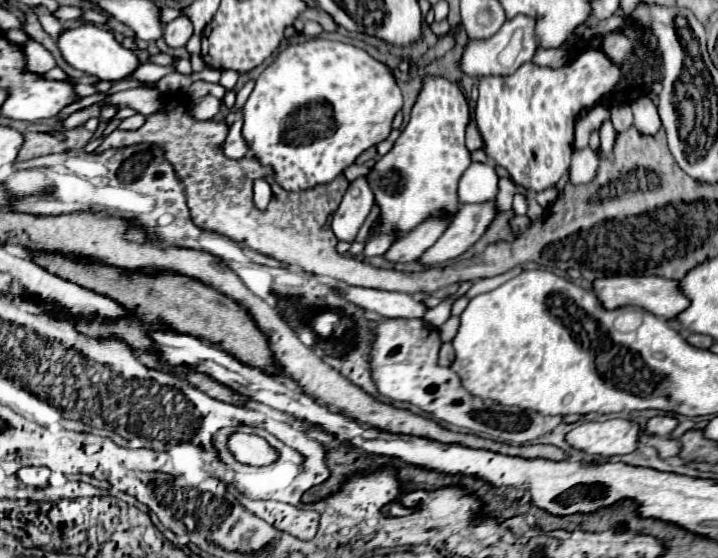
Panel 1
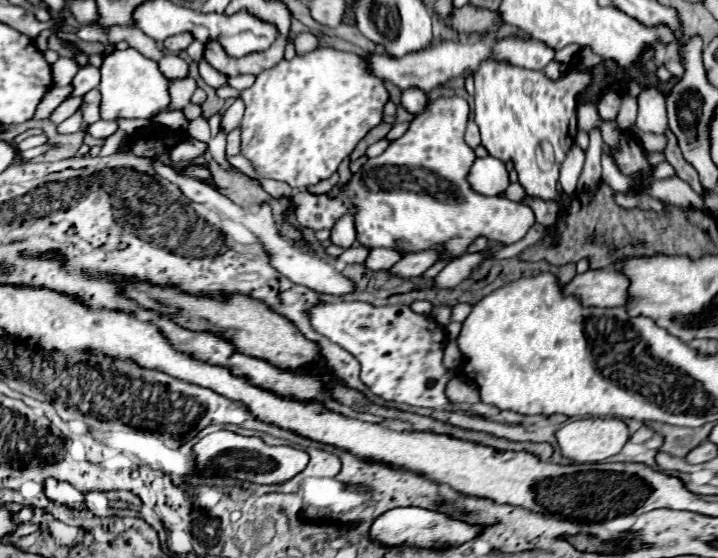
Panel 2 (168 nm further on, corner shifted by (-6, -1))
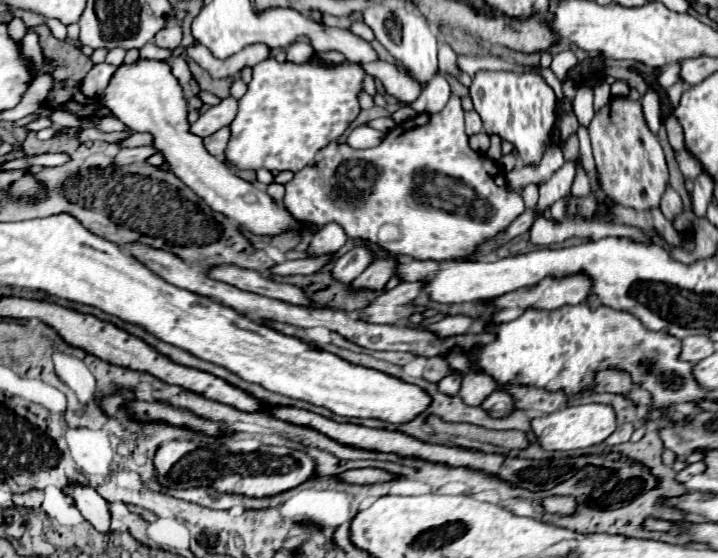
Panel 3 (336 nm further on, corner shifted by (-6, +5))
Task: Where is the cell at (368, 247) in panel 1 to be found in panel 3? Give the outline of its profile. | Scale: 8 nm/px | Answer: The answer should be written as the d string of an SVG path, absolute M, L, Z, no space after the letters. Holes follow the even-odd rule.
M330 255L314 257L314 259L298 259L298 261L284 261L270 267L272 275L312 275L316 273L324 263L328 263Z

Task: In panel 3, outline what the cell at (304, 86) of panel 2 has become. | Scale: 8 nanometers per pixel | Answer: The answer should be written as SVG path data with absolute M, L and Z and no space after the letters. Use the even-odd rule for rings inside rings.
M266 59L266 61L258 63L258 65L254 67L254 77L252 77L252 81L250 81L250 85L248 85L246 95L238 101L238 115L236 115L236 119L230 123L230 141L228 141L228 149L224 151L226 161L228 161L232 167L236 167L236 169L260 169L260 167L264 167L264 169L270 169L270 171L286 171L286 169L290 169L290 171L294 171L294 173L300 171L302 167L310 165L310 163L314 161L316 153L318 153L322 147L326 147L330 141L338 139L338 137L348 129L348 125L356 119L356 115L360 113L358 91L362 89L362 79L364 79L364 69L362 69L360 65L356 65L356 63L344 63L344 65L340 65L340 67L326 67L326 65L318 63L318 61L308 61L308 63L302 63L302 65L296 65L296 63L290 63L290 61L278 63L276 59Z

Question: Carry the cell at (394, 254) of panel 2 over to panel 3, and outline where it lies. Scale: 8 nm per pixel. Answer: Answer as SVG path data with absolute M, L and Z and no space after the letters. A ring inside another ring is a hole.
M358 245L358 247L354 247L352 251L344 253L344 255L336 261L336 265L334 265L334 269L332 269L332 277L334 277L336 281L340 281L340 283L350 283L350 281L354 281L372 261L374 261L374 253L372 253L370 249Z

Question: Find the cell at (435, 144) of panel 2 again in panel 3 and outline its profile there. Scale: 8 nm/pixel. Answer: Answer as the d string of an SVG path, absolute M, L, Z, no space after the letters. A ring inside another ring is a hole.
M452 95L450 101L446 103L446 107L440 111L440 113L422 113L422 115L416 115L414 119L410 119L408 123L400 123L396 125L384 139L380 145L376 147L370 147L370 149L352 149L348 143L338 143L338 141L332 141L332 145L326 145L324 149L320 149L320 153L316 155L316 161L312 165L308 165L308 169L300 169L292 181L286 183L286 197L284 197L284 205L286 209L290 209L290 213L296 217L296 219L302 219L302 221L308 221L308 223L314 223L318 227L326 225L326 223L338 223L348 237L352 239L368 239L368 241L378 241L378 229L382 225L396 225L400 229L400 241L390 245L390 247L396 247L398 251L396 253L402 253L402 255L410 255L410 257L416 257L416 259L452 259L452 257L470 257L478 251L478 247L490 239L494 239L498 233L502 233L520 213L524 213L524 201L518 193L514 191L508 191L508 185L506 185L506 179L504 179L504 169L496 163L496 167L492 167L494 163L490 159L484 159L478 151L470 149L468 145L468 135L464 133L464 111L460 107L460 97ZM358 171L376 171L376 175L366 175L368 179L360 181L358 177ZM412 171L424 171L424 187L422 183L416 183L414 181L414 173Z

